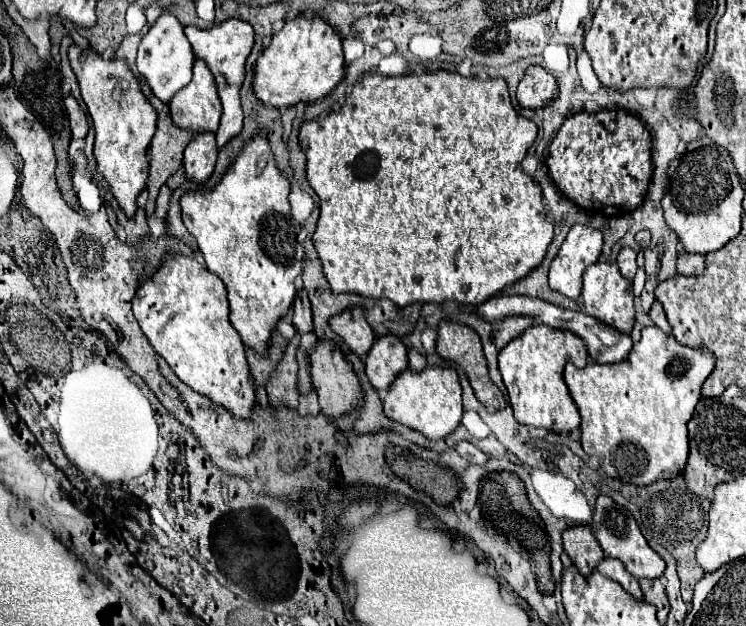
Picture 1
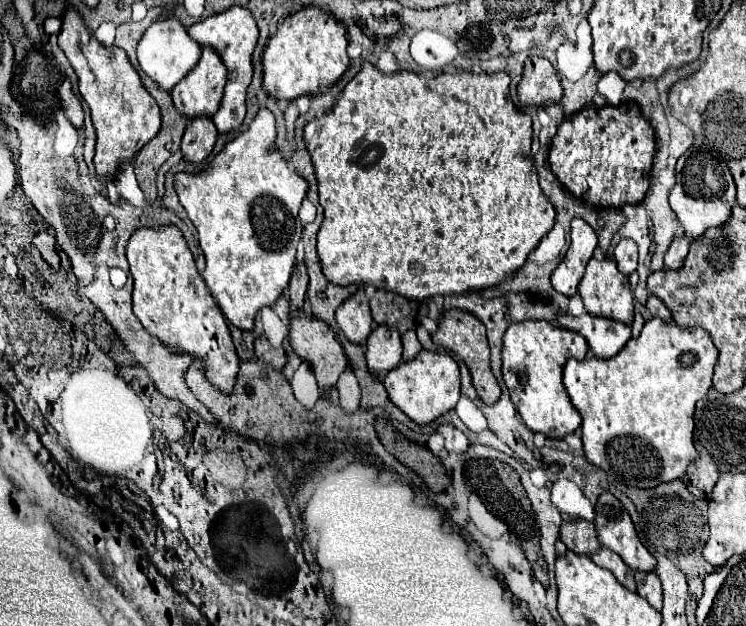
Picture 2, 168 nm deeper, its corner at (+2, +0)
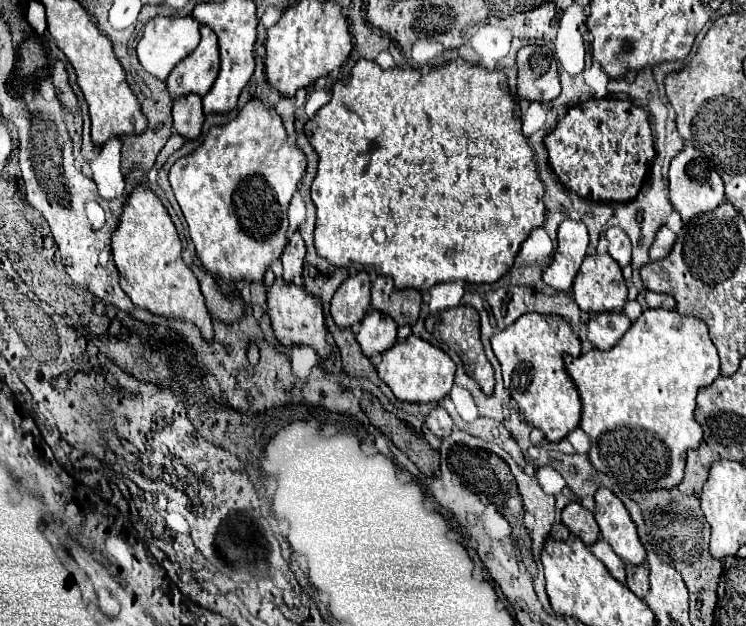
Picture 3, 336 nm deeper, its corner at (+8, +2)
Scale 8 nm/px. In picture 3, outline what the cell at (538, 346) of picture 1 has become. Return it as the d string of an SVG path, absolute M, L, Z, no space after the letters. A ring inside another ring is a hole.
M525 314L515 324L507 326L491 338L493 352L501 364L505 388L511 398L517 400L519 412L525 416L527 424L539 428L547 440L563 440L581 420L579 394L569 380L563 364L563 354L579 356L581 340L577 332L555 314Z

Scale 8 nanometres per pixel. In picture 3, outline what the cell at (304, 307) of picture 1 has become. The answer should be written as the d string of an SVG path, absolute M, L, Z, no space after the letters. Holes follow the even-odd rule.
M295 232L289 238L287 248L281 254L281 262L283 262L283 282L291 284L291 282L295 282L295 278L303 276L303 258L305 258L305 242L299 236L299 232Z

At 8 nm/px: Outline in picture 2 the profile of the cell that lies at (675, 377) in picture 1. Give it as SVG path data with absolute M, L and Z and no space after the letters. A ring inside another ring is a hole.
M651 318L645 322L641 334L637 338L631 338L625 348L613 358L567 360L563 370L563 384L573 406L583 418L581 426L585 458L593 466L611 474L615 480L633 488L653 488L657 484L683 478L689 462L697 458L693 444L695 404L711 388L717 356L719 352L707 330L683 328L675 322Z

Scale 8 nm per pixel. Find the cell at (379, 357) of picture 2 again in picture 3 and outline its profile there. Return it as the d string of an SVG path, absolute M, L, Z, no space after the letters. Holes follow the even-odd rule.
M369 310L367 316L361 320L357 342L363 354L369 360L375 360L395 344L395 336L397 324L391 320L391 316L377 310Z

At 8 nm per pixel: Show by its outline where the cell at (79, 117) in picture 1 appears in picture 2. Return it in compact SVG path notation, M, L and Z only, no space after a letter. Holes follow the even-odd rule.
M63 80L63 84L59 86L59 100L63 104L63 110L65 110L65 116L69 118L69 122L75 126L75 128L83 128L83 106L81 102L77 100L77 96L73 94L71 90L71 80Z

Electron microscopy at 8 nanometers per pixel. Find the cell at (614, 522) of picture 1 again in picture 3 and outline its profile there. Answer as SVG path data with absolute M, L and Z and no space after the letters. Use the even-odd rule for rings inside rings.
M599 488L595 494L595 520L601 528L601 538L607 540L613 552L629 564L643 564L645 548L639 542L637 528L625 510L623 502L607 488Z

